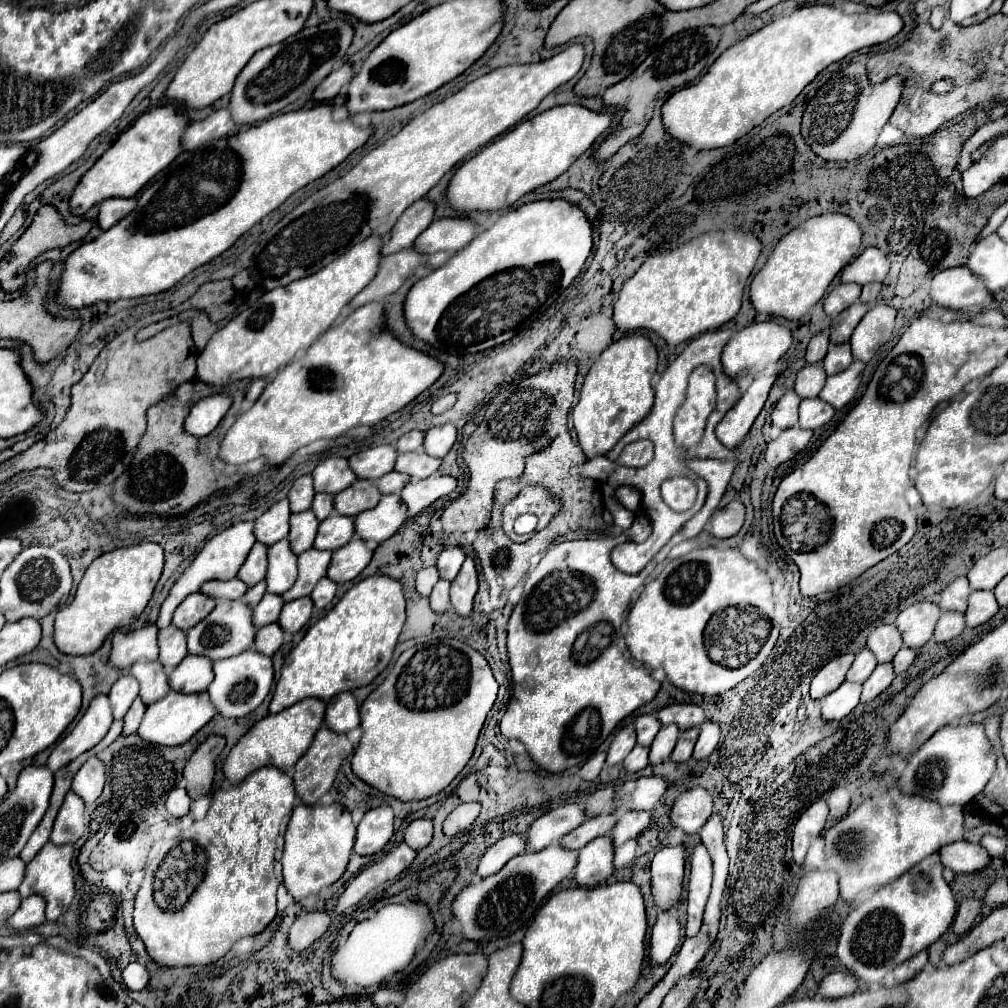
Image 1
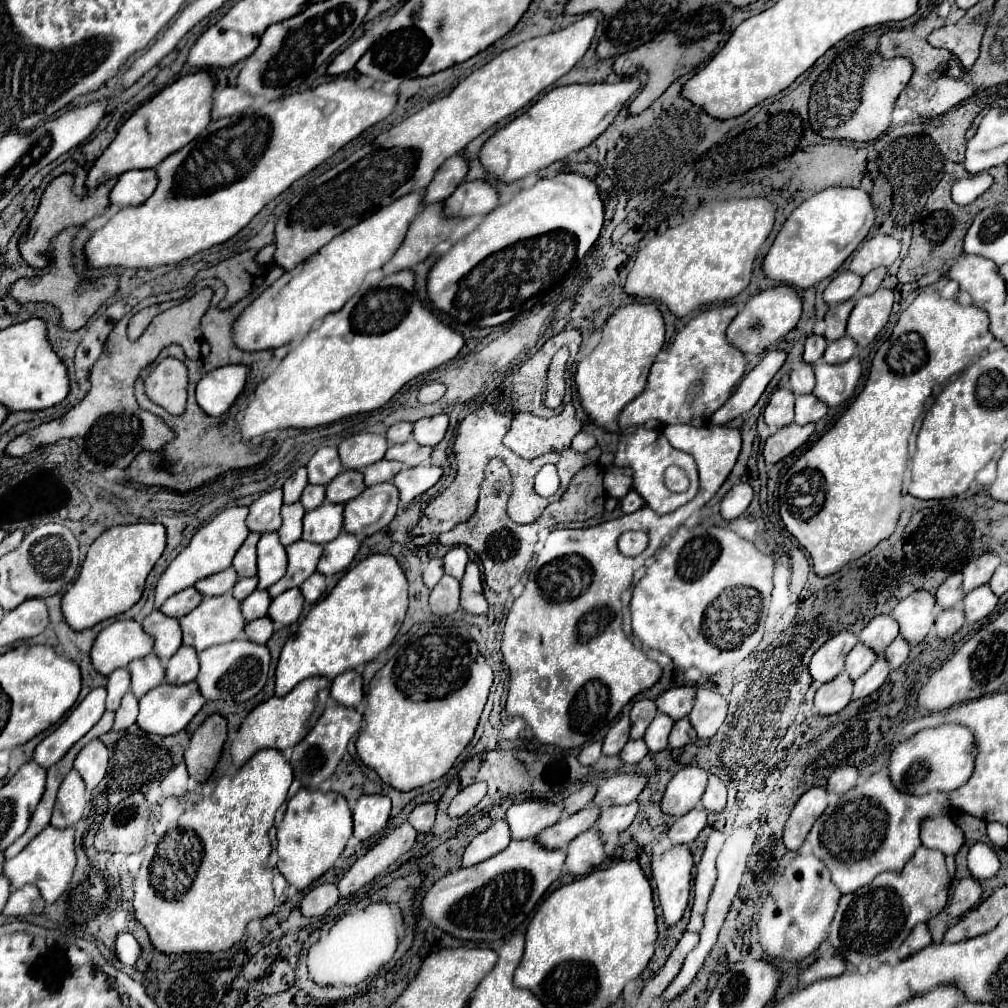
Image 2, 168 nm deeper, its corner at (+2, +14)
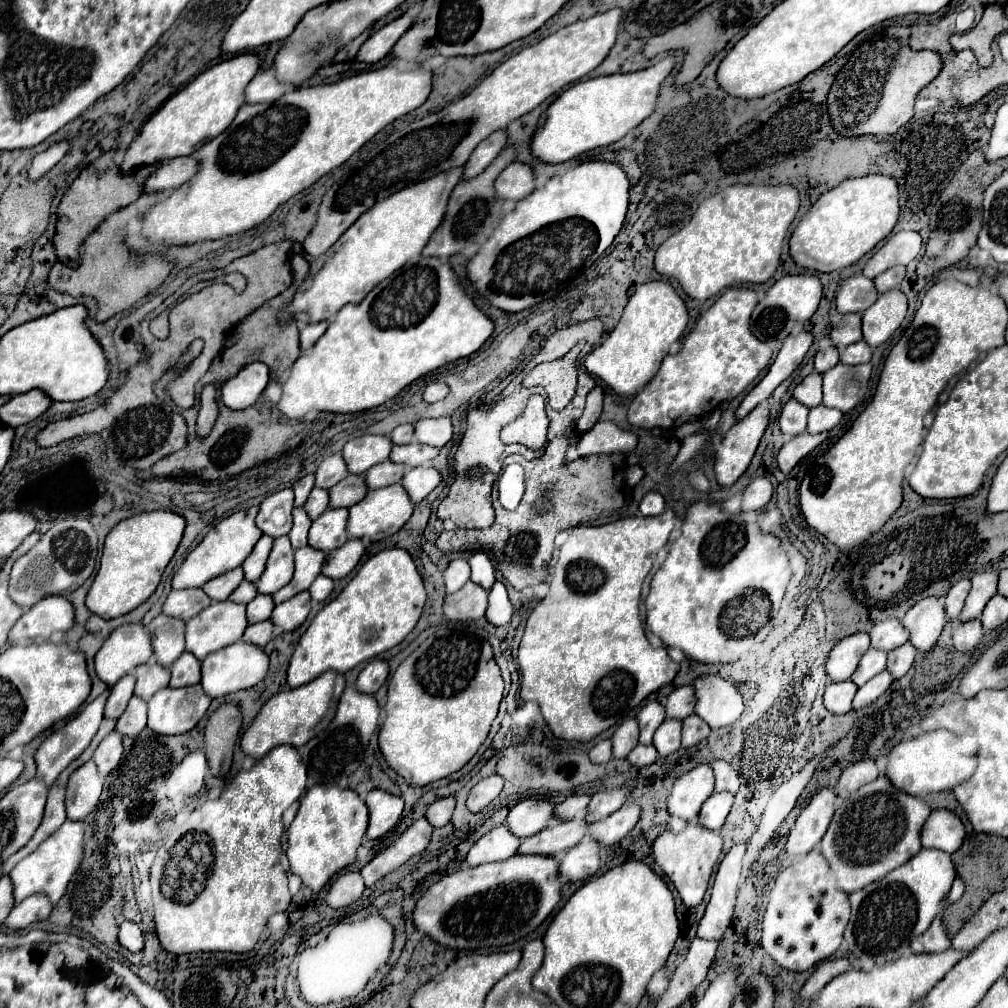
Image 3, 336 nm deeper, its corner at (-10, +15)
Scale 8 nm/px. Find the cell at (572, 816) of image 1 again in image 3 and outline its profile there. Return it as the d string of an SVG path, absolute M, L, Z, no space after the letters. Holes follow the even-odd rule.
M530 798L518 802L510 808L506 816L506 824L510 832L518 838L528 838L540 832L554 818L554 804L542 798Z

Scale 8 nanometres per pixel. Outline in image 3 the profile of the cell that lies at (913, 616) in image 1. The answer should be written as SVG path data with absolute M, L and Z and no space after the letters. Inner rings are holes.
M924 598L920 602L916 602L904 616L902 620L904 628L910 632L910 642L922 650L922 652L928 652L944 624L946 624L946 612L944 612L944 604L940 598Z

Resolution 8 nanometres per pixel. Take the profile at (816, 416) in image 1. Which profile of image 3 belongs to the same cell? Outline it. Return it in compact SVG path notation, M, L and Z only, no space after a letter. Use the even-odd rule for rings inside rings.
M816 406L810 410L808 416L808 434L820 434L820 432L828 432L832 430L838 422L842 420L842 412L834 410L834 408L826 408L826 406Z

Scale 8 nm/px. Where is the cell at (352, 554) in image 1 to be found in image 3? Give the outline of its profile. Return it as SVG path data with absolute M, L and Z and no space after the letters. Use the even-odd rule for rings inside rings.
M350 538L342 548L336 548L334 552L326 554L322 574L336 580L336 578L346 578L358 564L358 560L364 554L364 544L362 540Z

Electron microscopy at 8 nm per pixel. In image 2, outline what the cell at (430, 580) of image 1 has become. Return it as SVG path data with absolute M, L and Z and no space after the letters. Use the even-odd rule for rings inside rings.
M438 557L430 559L430 561L428 561L428 565L426 565L426 569L424 569L424 573L422 573L424 585L432 589L432 587L436 585L436 581L438 581L442 575L444 575L444 569L442 569L442 559L438 559Z

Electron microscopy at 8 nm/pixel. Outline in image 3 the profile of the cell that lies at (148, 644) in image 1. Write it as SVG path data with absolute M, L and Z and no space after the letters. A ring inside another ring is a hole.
M124 624L116 628L98 650L96 674L102 682L114 686L136 666L148 662L150 656L150 636L146 636L142 624Z

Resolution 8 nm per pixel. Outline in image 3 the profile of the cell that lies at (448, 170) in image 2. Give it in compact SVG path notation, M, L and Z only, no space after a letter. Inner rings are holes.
M496 130L484 142L480 142L478 148L472 152L470 160L466 162L466 176L464 176L464 180L466 178L470 180L470 178L478 176L480 172L484 172L490 166L490 162L504 150L506 140L508 140L508 132L506 130Z

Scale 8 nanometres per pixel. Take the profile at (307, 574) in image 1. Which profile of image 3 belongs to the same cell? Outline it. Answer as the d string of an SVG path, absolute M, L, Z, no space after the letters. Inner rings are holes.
M310 546L298 548L298 550L294 552L294 562L296 562L294 578L292 578L284 588L280 588L276 594L272 594L274 604L286 602L286 600L290 600L292 596L296 596L298 592L308 590L310 584L312 584L312 580L320 574L320 568L322 568L322 564L324 564L324 558L326 558L324 552L318 552L318 550L310 548Z

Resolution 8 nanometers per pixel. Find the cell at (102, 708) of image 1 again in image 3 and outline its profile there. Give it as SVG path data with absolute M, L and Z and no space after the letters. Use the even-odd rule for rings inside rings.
M106 690L104 694L100 694L94 702L90 702L76 718L72 718L70 722L66 722L64 728L60 728L60 730L56 730L54 734L50 734L50 736L38 746L36 756L34 756L34 758L36 758L36 768L38 768L40 780L42 780L48 788L54 784L54 780L60 776L60 772L62 772L74 758L78 758L78 756L84 752L84 748L92 742L92 738L94 738L94 734L98 732L98 726L100 726L100 722L102 722L102 712L104 712L106 696L108 696L108 690Z

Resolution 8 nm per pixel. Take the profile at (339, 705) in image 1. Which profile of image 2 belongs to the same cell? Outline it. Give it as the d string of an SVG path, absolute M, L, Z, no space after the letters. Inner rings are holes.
M346 671L346 673L338 675L332 681L330 695L332 695L332 699L338 705L356 709L360 705L362 697L364 697L364 691L362 691L362 675L356 673L356 671Z

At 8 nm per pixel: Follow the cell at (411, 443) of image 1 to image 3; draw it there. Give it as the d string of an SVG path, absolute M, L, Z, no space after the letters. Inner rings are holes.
M402 424L390 432L392 444L410 444L414 440L414 426L412 424Z

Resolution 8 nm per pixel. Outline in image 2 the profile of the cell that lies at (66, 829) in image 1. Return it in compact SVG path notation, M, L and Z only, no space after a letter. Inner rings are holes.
M70 771L58 791L56 797L56 805L54 805L54 813L52 813L52 825L58 829L64 827L72 827L80 821L84 807L86 807L86 799L84 799L84 781L80 777L78 771Z

